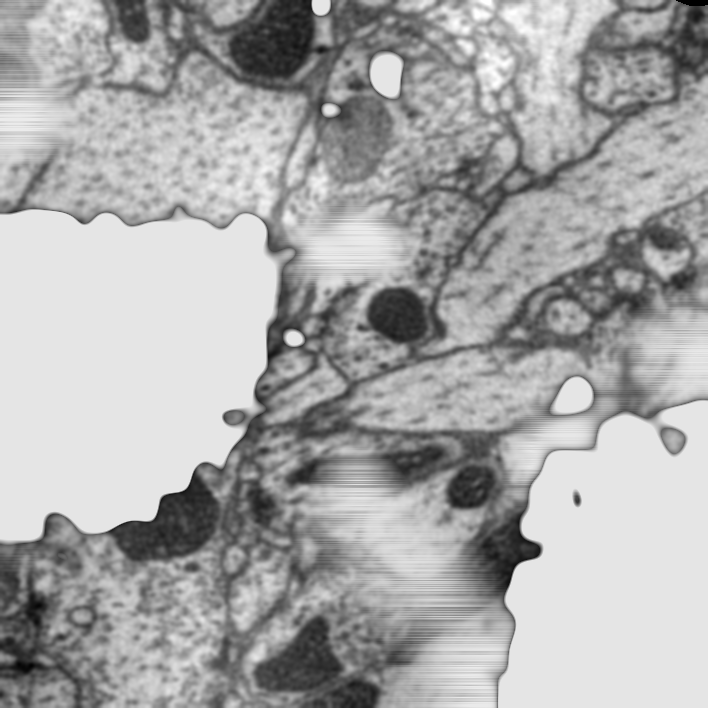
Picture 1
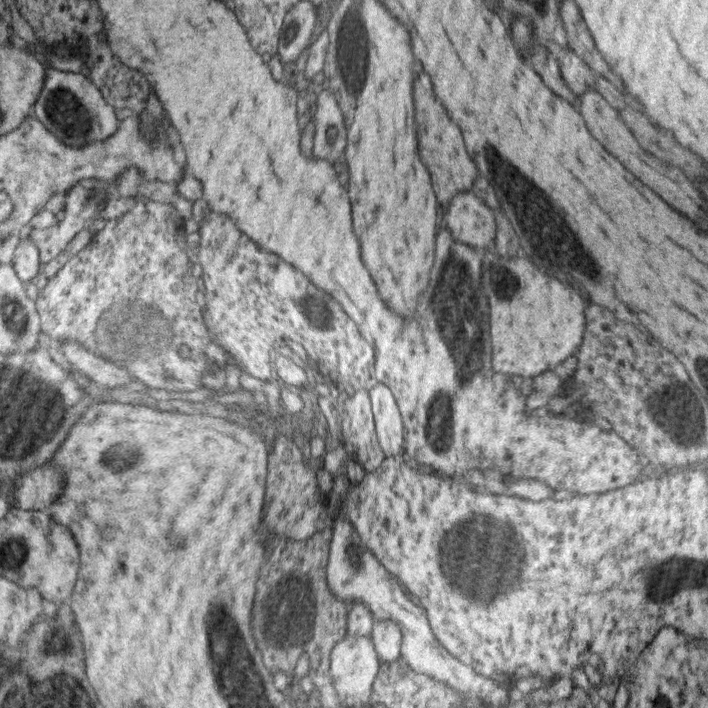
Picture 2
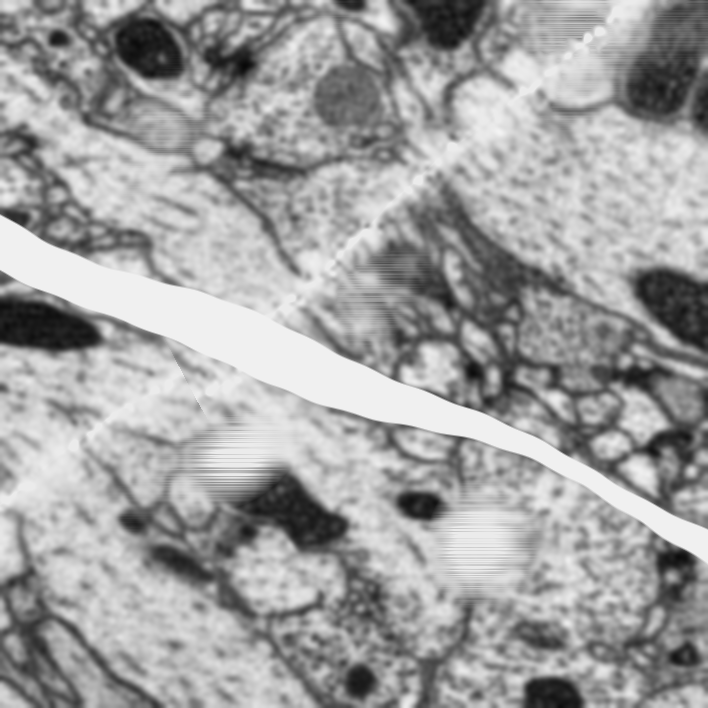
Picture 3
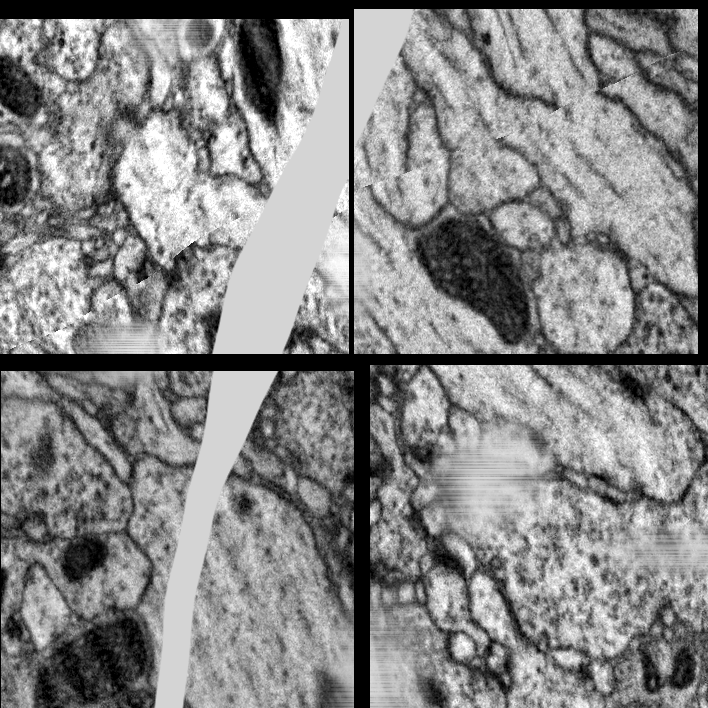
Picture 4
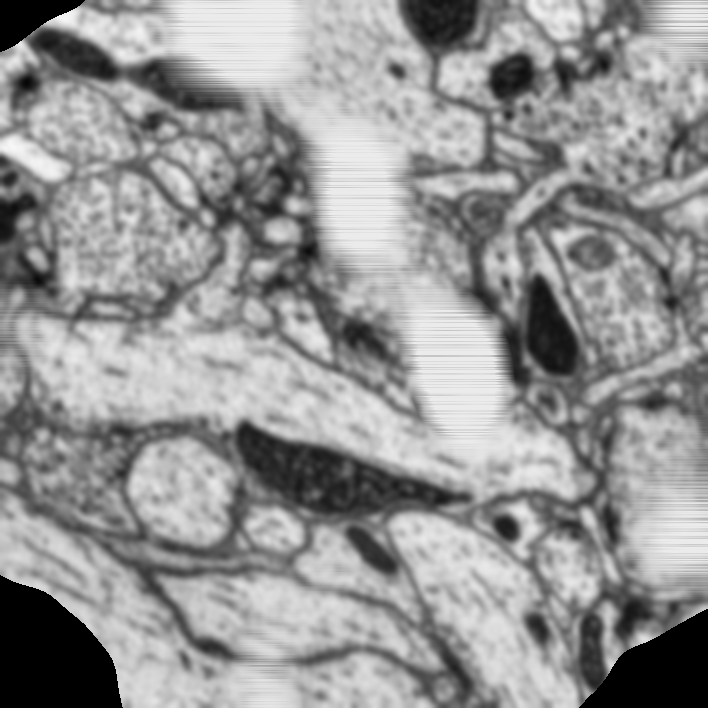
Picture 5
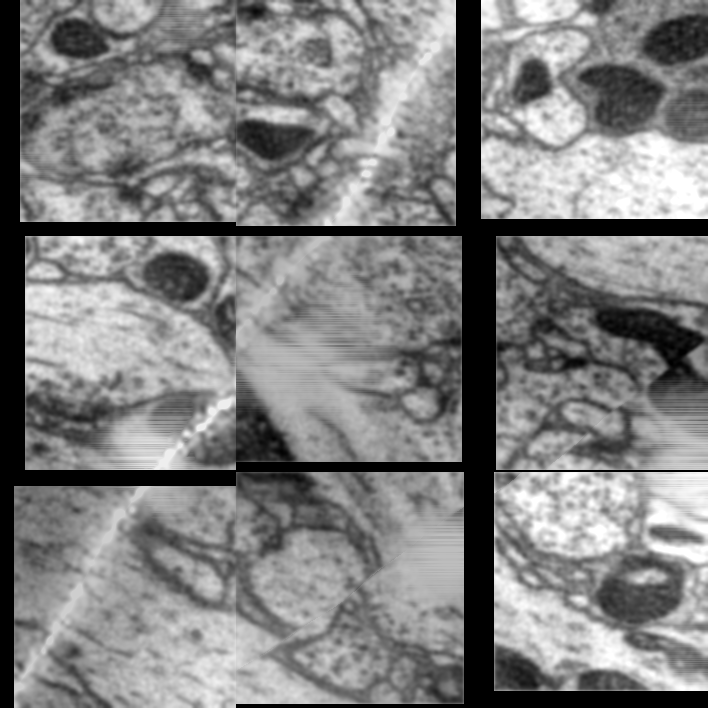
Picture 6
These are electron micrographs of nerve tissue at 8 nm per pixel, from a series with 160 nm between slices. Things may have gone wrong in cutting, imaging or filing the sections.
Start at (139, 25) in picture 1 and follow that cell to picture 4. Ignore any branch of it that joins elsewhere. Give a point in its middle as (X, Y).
(94, 572)

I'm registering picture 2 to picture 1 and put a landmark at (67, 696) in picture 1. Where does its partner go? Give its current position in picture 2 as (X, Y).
(673, 650)

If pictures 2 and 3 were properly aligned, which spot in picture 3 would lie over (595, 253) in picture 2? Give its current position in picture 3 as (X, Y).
(202, 623)

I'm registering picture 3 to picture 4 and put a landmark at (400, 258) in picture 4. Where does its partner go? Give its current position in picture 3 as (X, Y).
(233, 416)

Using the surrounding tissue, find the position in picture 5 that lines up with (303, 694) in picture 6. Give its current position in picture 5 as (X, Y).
(70, 535)

